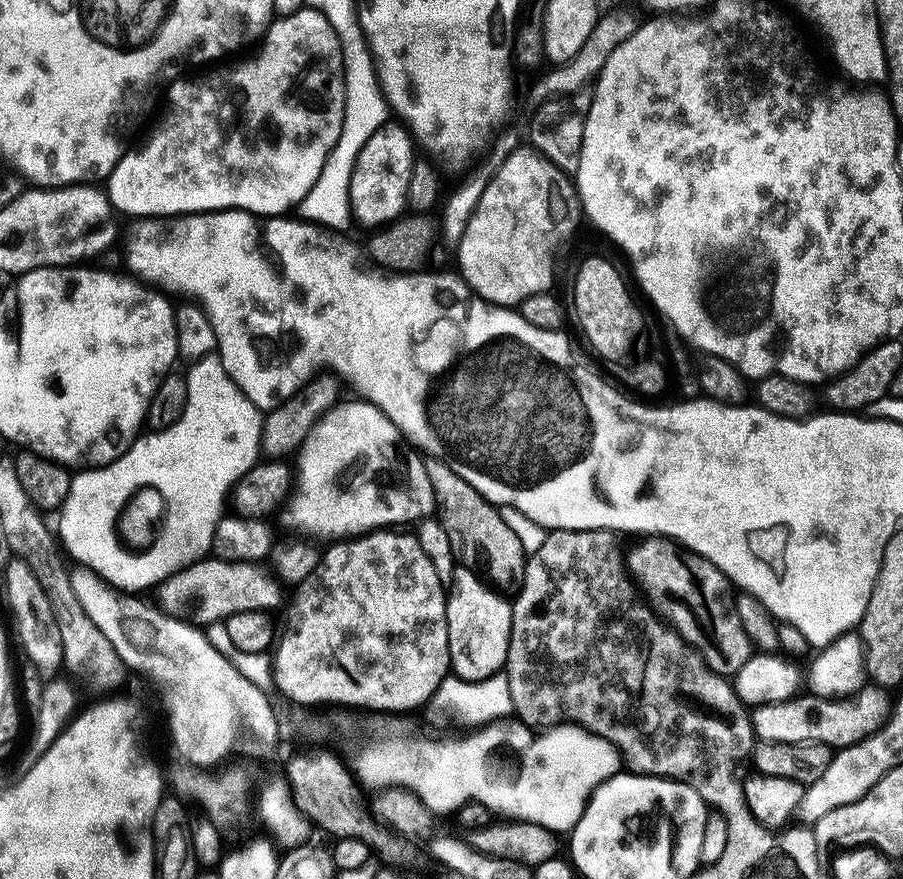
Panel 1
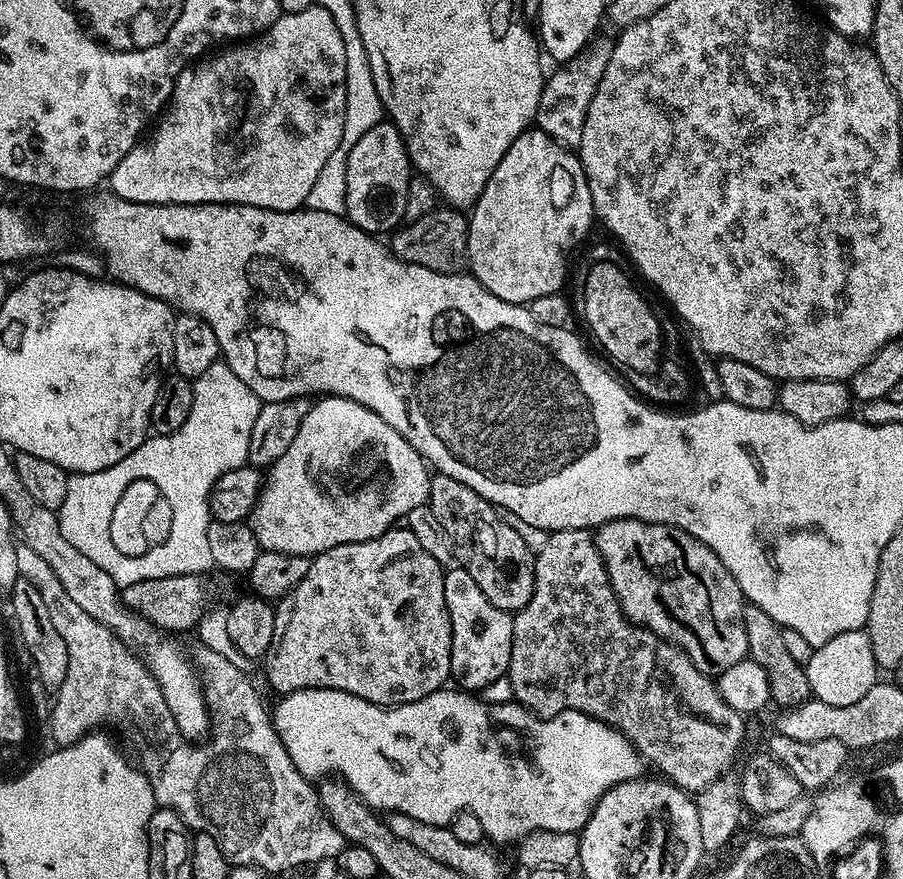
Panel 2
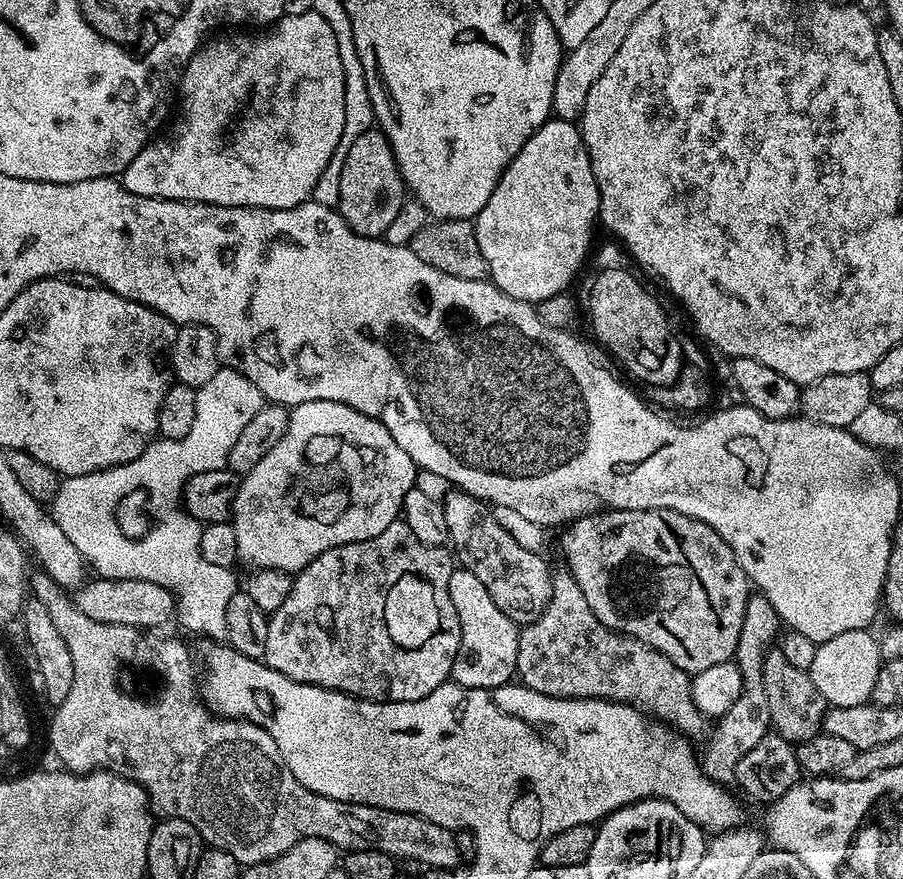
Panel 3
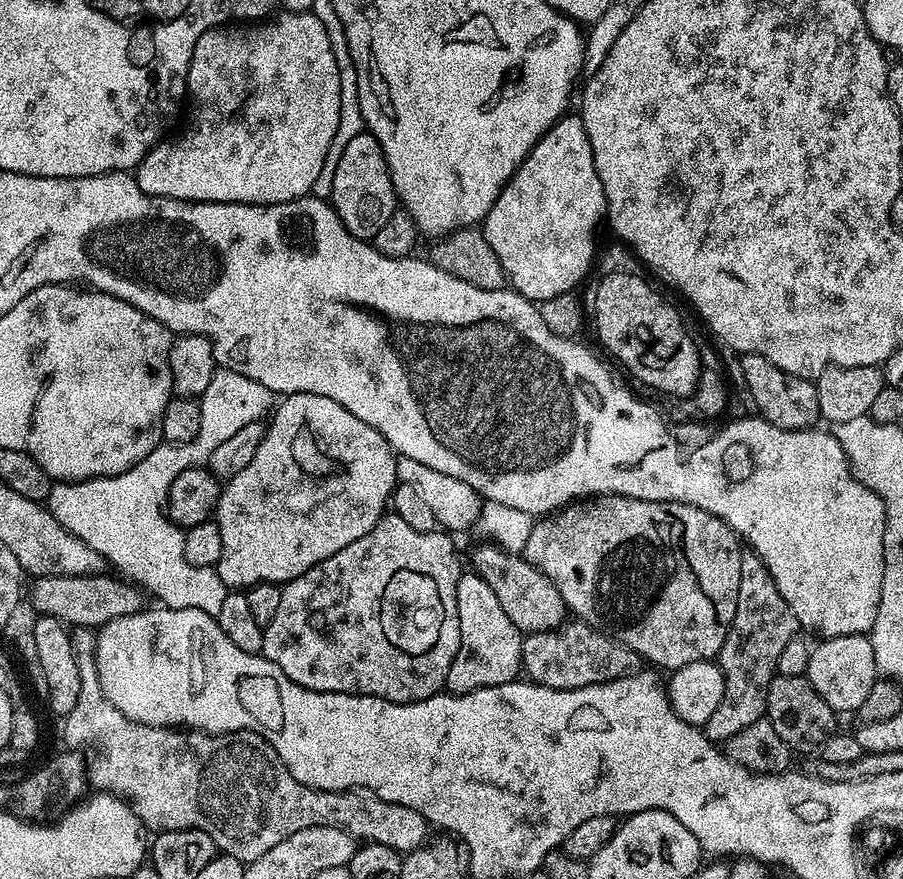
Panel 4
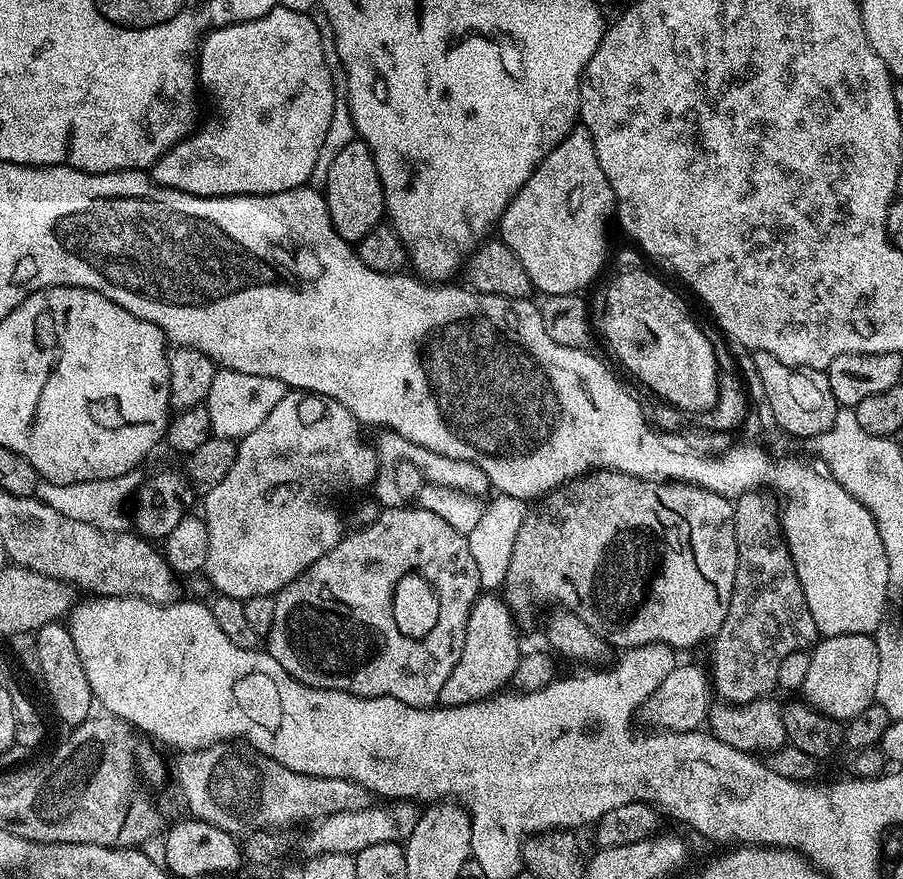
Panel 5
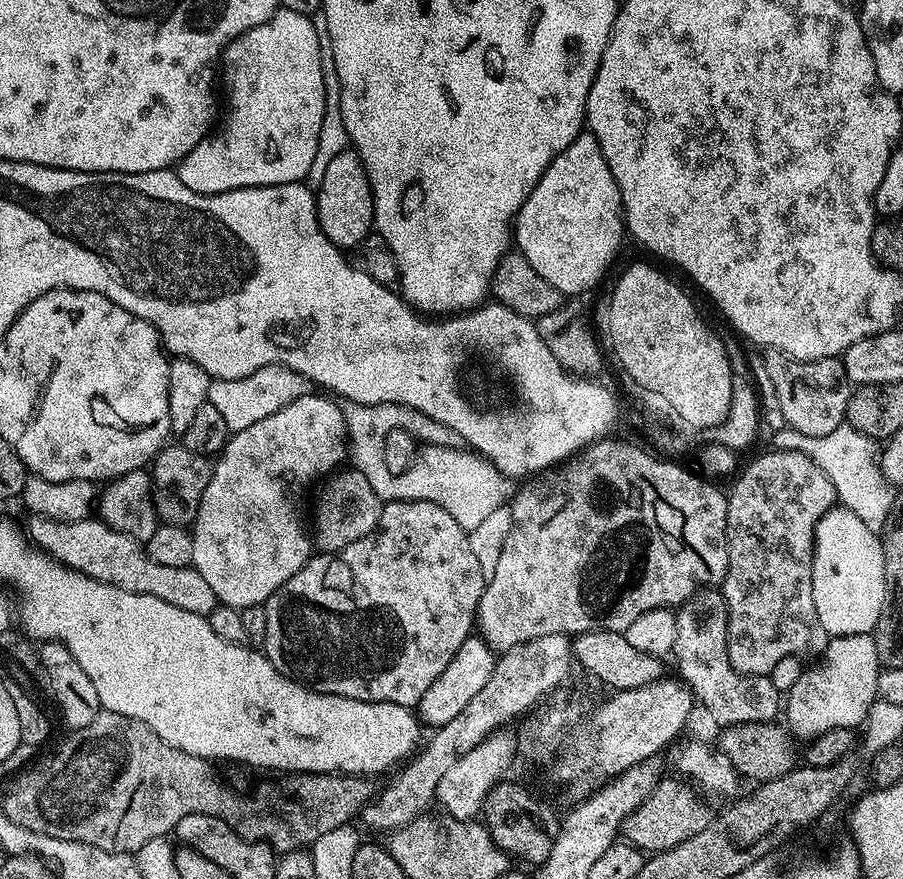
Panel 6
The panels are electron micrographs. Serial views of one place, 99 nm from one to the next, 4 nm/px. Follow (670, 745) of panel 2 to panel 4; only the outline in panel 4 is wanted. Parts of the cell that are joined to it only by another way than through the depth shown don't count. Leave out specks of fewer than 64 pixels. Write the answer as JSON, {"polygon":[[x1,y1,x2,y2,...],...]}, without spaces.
{"polygon":[[579,618,569,619,553,632,534,632,523,637,522,668,529,681,547,688,574,690,594,686,627,676,637,667,638,657,615,635,585,624]]}

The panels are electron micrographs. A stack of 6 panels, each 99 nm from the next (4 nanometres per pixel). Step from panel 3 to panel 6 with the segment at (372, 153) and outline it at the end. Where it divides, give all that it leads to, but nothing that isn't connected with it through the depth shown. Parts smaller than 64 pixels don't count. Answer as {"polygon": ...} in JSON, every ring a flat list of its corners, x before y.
{"polygon":[[354,150,337,154,326,169,320,187,315,189,316,213,320,228,342,250,354,250,358,242,365,240,373,231,372,191,360,155]]}

